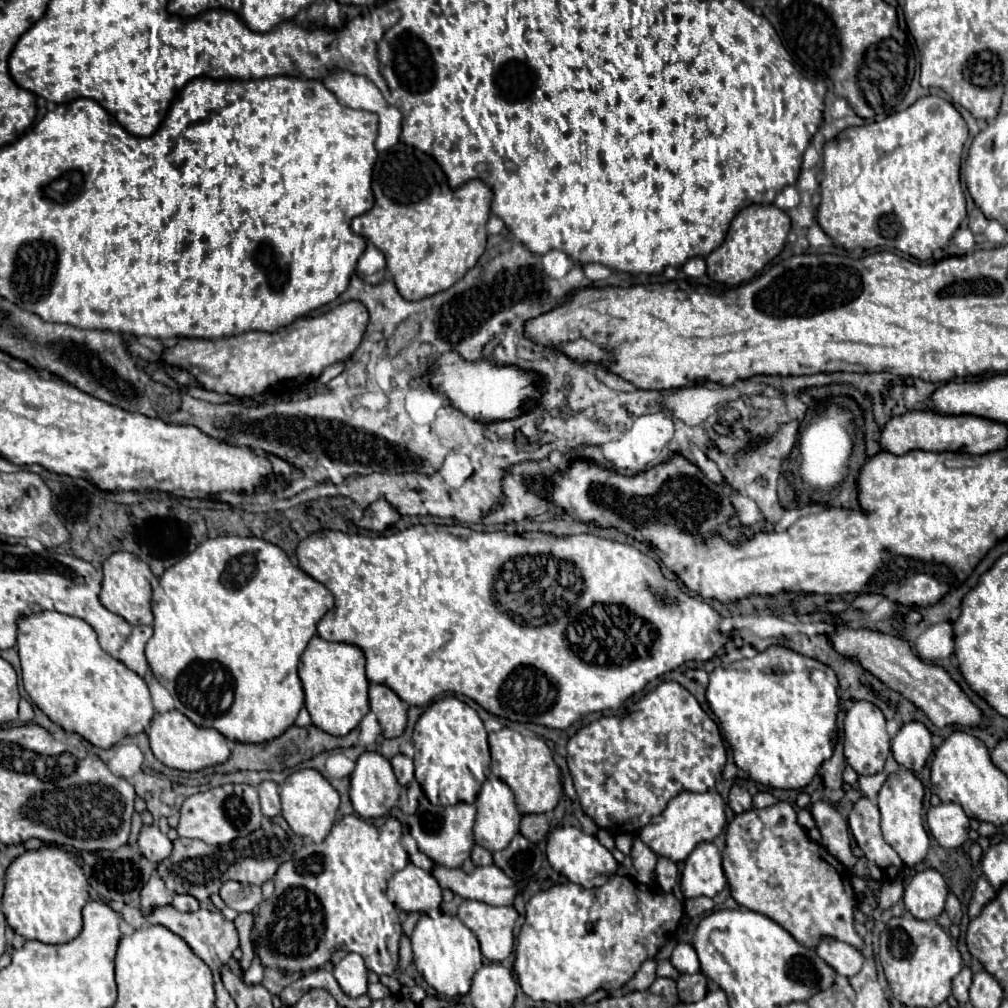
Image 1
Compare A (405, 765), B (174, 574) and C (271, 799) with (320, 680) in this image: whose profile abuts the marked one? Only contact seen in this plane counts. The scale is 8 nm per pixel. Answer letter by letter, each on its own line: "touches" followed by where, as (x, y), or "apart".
A: apart
B: touches (298, 673)
C: apart

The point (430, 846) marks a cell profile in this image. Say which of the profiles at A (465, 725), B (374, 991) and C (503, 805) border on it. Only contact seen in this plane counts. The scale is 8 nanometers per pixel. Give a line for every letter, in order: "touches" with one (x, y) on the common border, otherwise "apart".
A: touches (446, 805)
B: apart
C: touches (474, 823)

